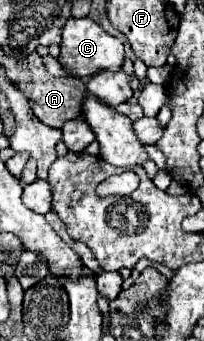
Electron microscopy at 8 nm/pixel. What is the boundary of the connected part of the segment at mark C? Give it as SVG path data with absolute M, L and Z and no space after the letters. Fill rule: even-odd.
M68 18L62 28L60 62L78 78L88 78L100 70L118 70L124 60L124 46L118 38L104 32L100 24L86 18Z

